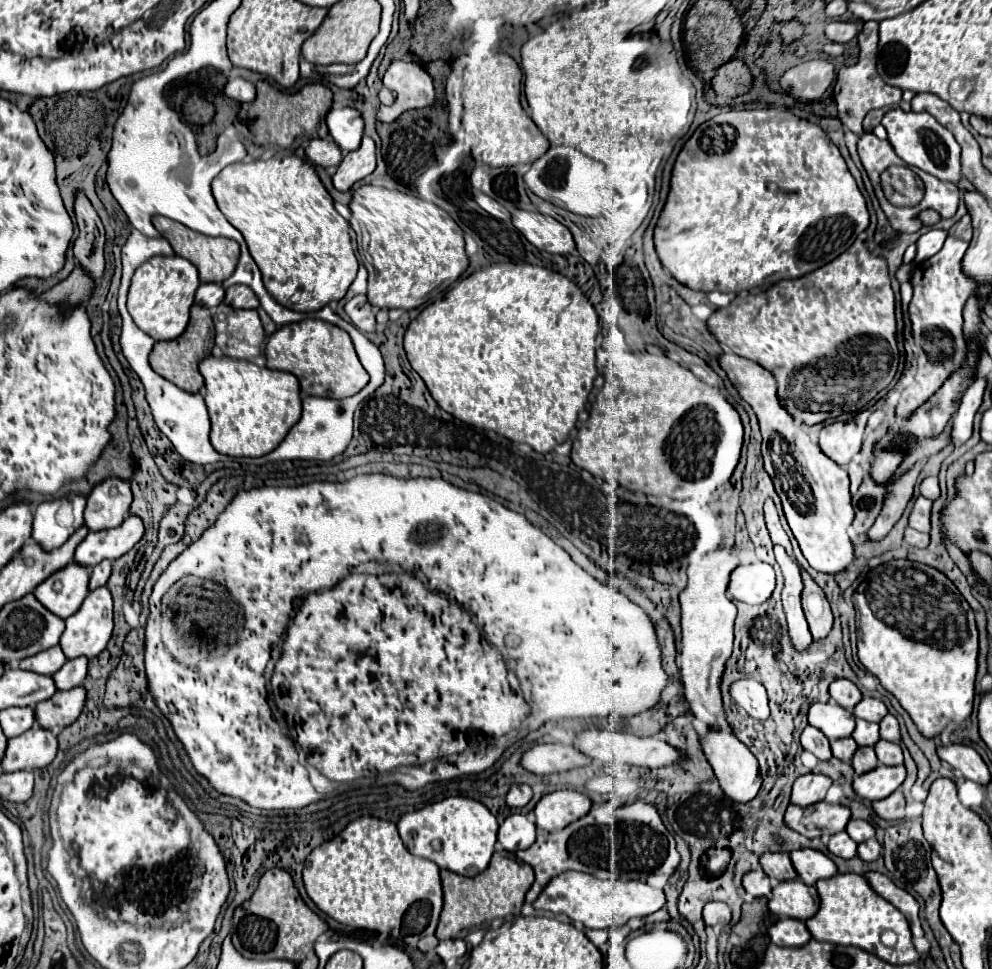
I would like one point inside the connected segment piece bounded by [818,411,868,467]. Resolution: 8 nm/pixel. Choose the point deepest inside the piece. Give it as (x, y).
(840, 440)

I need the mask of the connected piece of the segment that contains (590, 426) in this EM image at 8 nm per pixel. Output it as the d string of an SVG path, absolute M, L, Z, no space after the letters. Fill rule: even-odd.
M646 351L620 353L606 367L606 383L592 403L588 421L574 437L570 457L574 465L590 471L594 477L602 481L616 479L634 493L686 499L700 491L714 491L732 477L738 465L742 437L740 415L722 397L720 389L702 383L666 355L650 355Z

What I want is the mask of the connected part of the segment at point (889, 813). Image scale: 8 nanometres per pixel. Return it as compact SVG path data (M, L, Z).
M896 789L886 799L874 801L872 809L878 817L882 817L886 821L898 821L898 819L904 819L904 805L906 805L906 801L902 795L902 789Z

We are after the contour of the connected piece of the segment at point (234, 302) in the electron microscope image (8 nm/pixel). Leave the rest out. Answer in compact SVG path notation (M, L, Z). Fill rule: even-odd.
M232 285L230 289L226 289L224 303L232 305L234 309L258 309L260 307L254 291L248 285Z

